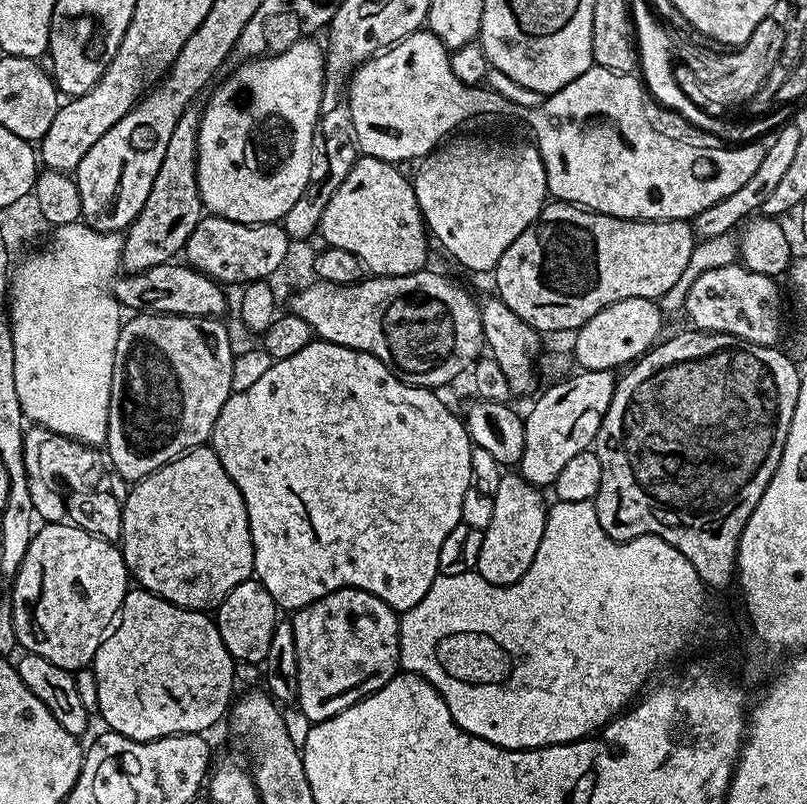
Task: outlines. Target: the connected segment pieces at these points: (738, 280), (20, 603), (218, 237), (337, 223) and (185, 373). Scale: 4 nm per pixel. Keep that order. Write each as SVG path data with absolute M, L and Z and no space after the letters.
M735 262L724 267L716 267L704 271L690 290L688 290L684 312L692 320L695 329L706 332L728 333L740 337L744 341L754 342L755 345L773 347L778 341L782 328L782 300L779 284L773 277L751 271L743 264Z
M71 522L45 523L40 527L35 529L20 569L11 581L16 643L25 653L46 658L54 666L69 670L89 667L120 615L124 595L130 591L130 573L124 555L113 541L98 538Z
M204 214L198 226L194 226L194 234L190 234L183 255L197 272L203 272L221 285L239 285L250 280L272 278L288 256L288 244L290 237L279 223L243 224L221 216Z
M361 155L356 161L356 165L350 170L350 174L346 174L346 178L342 182L342 186L338 186L338 190L334 190L334 198L330 198L330 206L326 206L326 214L322 214L322 222L318 232L325 236L325 240L330 248L341 248L342 250L350 250L350 254L354 254L364 263L365 269L372 276L405 276L406 274L414 274L421 271L425 267L424 264L428 260L428 240L430 244L430 233L424 222L424 215L420 213L420 207L416 201L416 195L412 189L412 180L404 177L400 173L401 169L394 164L388 164L384 160L379 160L373 156Z
M142 312L132 314L123 321L120 333L118 334L118 346L114 354L114 374L110 386L110 406L108 407L108 438L106 441L106 460L112 468L127 482L135 482L146 478L154 470L166 466L177 456L183 456L189 448L199 448L211 437L218 414L222 406L232 395L232 340L228 337L228 328L225 321L210 316L163 316L161 312Z

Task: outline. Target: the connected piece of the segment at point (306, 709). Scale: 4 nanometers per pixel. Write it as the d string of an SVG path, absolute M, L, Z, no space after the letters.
M340 588L304 608L295 609L291 622L294 626L294 646L298 650L296 700L308 722L329 720L357 704L363 696L377 692L397 675L400 663L400 621L393 608L374 594L357 588Z

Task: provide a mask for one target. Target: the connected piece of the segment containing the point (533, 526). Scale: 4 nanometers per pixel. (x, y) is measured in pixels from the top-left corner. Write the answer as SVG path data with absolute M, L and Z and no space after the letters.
M518 474L504 476L496 484L496 493L492 496L492 513L488 516L488 528L483 529L482 550L474 569L486 582L491 584L516 584L534 562L538 546L544 542L546 526L545 493L526 482Z

